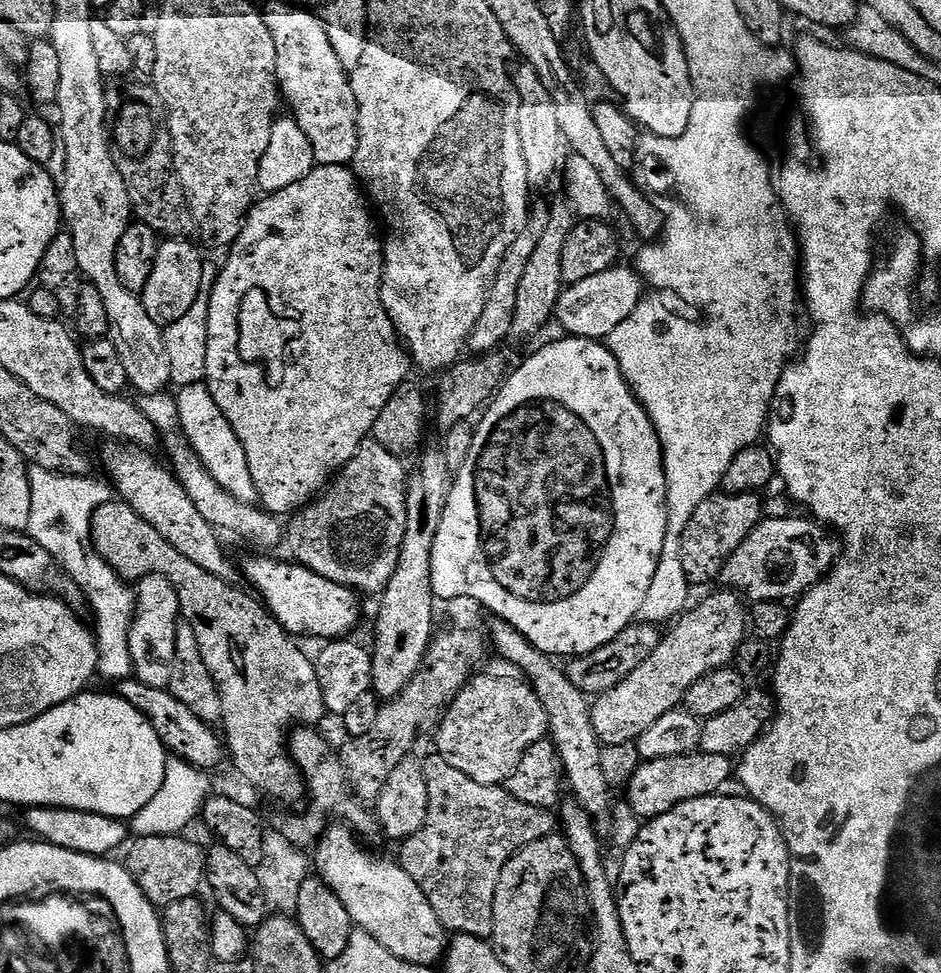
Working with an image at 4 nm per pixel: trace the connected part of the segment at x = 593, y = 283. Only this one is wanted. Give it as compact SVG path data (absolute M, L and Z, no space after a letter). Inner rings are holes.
M620 267L607 268L590 278L582 278L577 284L568 284L563 289L556 304L554 320L568 331L565 333L569 337L598 340L601 332L615 333L616 328L622 326L630 314L634 314L645 295L646 284L635 267Z

